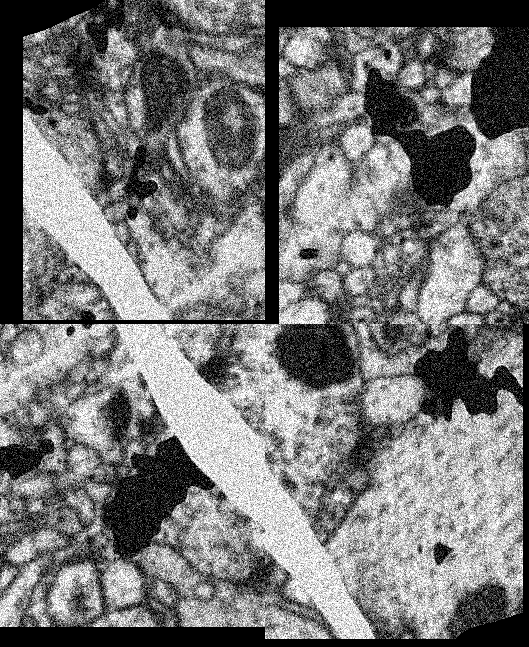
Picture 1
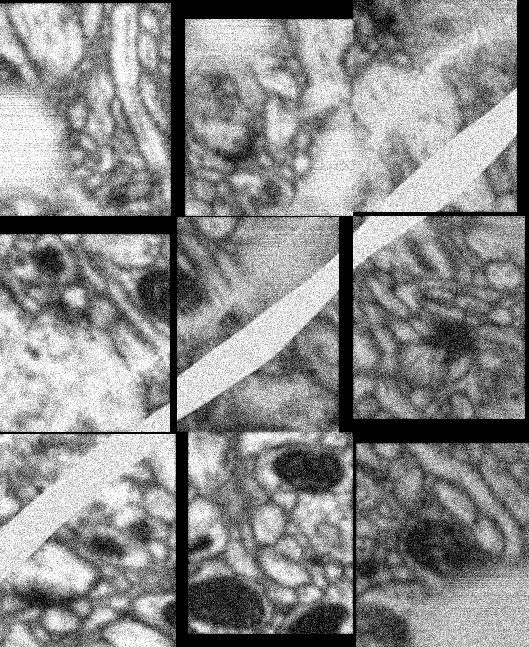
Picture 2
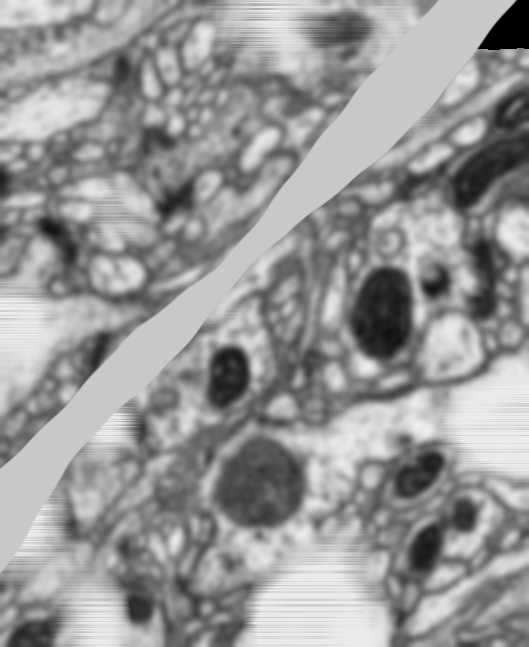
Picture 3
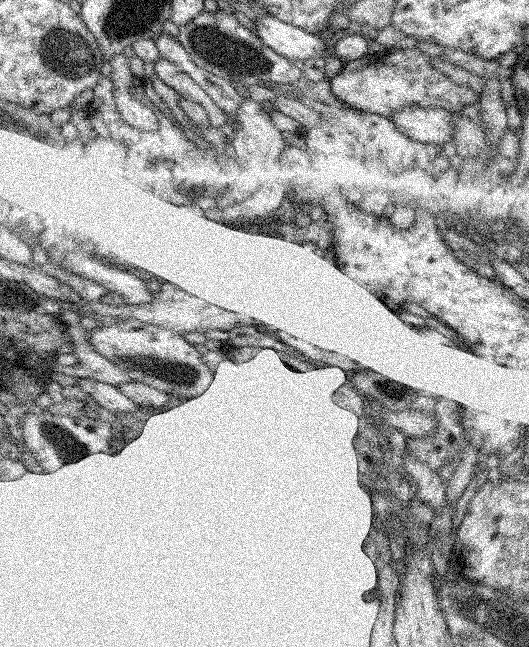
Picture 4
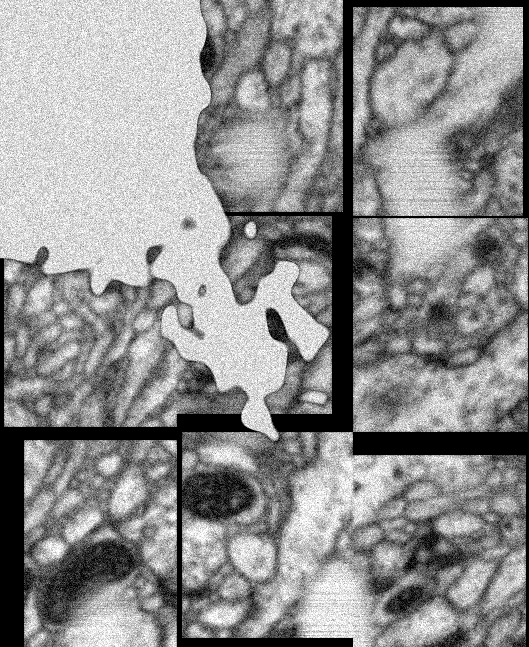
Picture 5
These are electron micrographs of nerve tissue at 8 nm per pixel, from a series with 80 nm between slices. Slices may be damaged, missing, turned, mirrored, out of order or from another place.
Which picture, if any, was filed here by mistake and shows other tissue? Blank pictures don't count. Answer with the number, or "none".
1

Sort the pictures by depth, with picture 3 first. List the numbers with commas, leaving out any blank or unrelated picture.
3, 5, 2, 4

